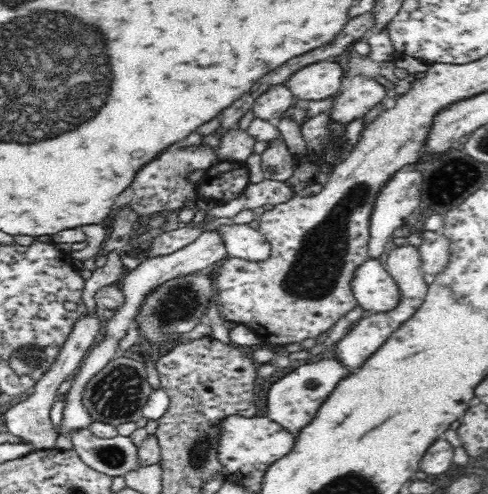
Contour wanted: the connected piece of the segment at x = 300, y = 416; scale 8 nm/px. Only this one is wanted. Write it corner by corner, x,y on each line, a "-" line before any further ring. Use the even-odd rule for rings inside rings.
335,356
310,362
290,371
271,384
266,394
268,417
282,425
288,432
297,435
311,420
314,420
318,409
326,402
336,384
348,376
343,366

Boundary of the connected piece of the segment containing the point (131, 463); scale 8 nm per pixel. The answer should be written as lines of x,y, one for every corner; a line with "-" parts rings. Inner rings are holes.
79,428
69,437
73,449
90,468
110,477
125,477
127,472
142,467
137,461
138,447
128,436
100,438
87,428

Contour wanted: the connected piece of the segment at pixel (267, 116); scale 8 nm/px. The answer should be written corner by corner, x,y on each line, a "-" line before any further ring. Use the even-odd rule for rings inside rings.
285,83
270,86
270,88
262,92
262,94
254,100
251,108
254,113
254,118
277,122
282,118
282,114
284,114
290,106
293,106
295,99

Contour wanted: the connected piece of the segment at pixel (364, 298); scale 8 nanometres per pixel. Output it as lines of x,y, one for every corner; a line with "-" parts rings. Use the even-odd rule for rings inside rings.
368,258
355,272
350,288
363,310
387,313
400,302
396,281
378,258

